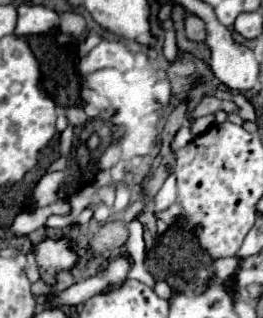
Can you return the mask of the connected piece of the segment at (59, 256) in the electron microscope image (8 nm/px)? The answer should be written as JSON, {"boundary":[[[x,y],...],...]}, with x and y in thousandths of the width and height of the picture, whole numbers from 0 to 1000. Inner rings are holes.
{"boundary":[[[163,748],[148,767],[125,774],[141,843],[156,881],[179,899],[209,899],[217,862],[232,849],[270,855],[300,818],[300,799],[278,786],[262,748]]]}

